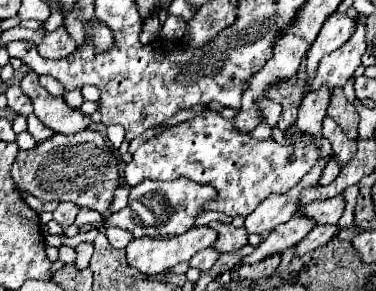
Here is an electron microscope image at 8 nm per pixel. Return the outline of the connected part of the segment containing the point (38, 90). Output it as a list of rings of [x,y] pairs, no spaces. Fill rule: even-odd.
[[[30,71],[20,81],[22,93],[28,95],[34,103],[34,115],[52,131],[56,133],[76,133],[90,125],[90,117],[82,115],[78,109],[72,109],[66,105],[62,97],[50,95],[38,81],[38,75]]]

